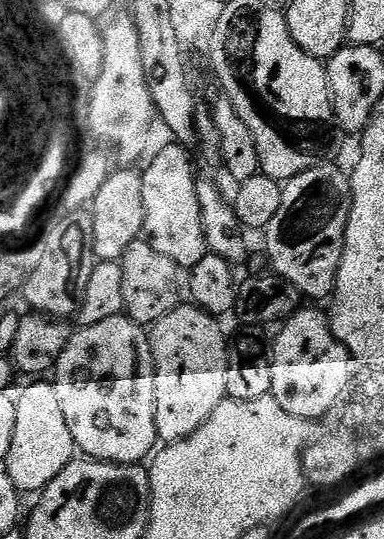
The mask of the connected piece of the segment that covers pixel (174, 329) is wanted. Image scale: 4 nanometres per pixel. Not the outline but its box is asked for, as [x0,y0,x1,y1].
[150,305,228,444]

